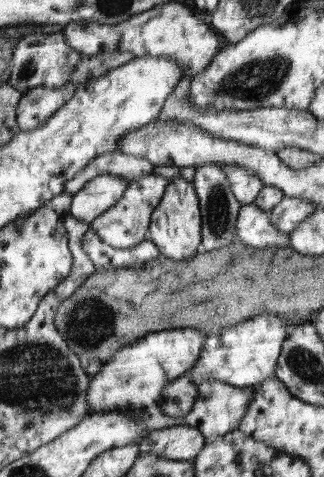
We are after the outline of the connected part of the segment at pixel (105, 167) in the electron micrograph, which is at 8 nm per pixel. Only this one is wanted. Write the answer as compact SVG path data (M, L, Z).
M124 151L106 152L94 158L94 164L86 168L86 182L101 174L115 174L129 180L153 174L154 165L147 158L129 155Z

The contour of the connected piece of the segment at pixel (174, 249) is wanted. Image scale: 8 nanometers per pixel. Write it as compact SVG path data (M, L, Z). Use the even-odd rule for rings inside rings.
M170 175L169 178L170 186L167 187L159 206L152 212L148 238L157 246L158 253L164 257L186 260L193 258L198 246L201 246L200 240L203 239L200 234L202 228L200 200L192 182L179 175L178 177Z

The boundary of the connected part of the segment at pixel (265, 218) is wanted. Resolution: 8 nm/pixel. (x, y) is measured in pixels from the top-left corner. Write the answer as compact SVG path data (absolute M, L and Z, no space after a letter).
M256 203L241 205L236 232L238 240L256 249L290 245L289 233L277 229L269 213Z

